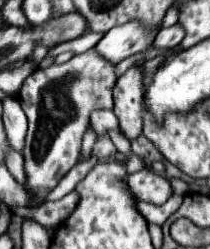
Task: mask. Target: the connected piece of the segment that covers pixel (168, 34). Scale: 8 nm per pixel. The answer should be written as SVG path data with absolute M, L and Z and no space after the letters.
M172 25L172 27L168 27L168 29L162 27L162 29L158 31L152 47L154 47L154 49L174 49L174 47L180 45L182 37L184 37L184 31L182 31L180 25Z

